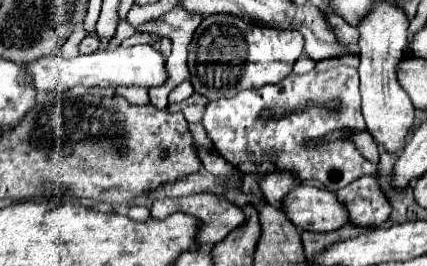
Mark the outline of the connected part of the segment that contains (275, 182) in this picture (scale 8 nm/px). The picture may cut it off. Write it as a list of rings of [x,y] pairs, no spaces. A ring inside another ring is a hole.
[[[270,173],[260,179],[262,195],[266,195],[268,203],[272,203],[278,209],[280,209],[280,199],[284,197],[284,193],[288,193],[296,185],[300,185],[300,181],[288,173]]]

